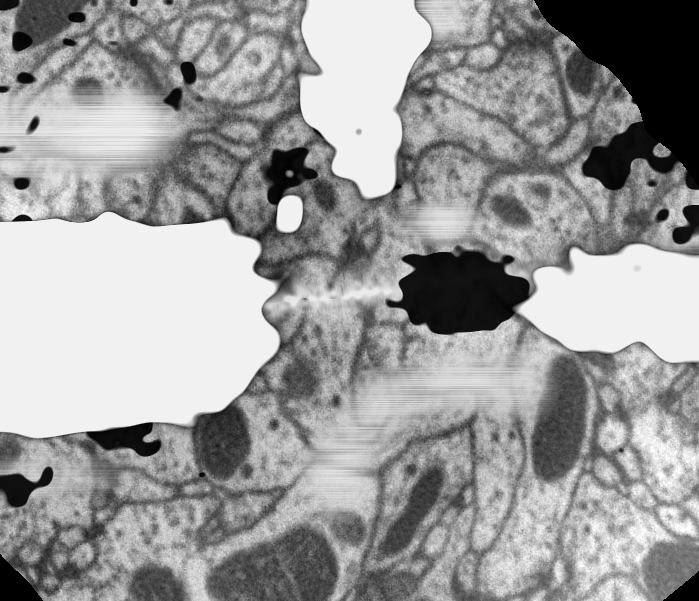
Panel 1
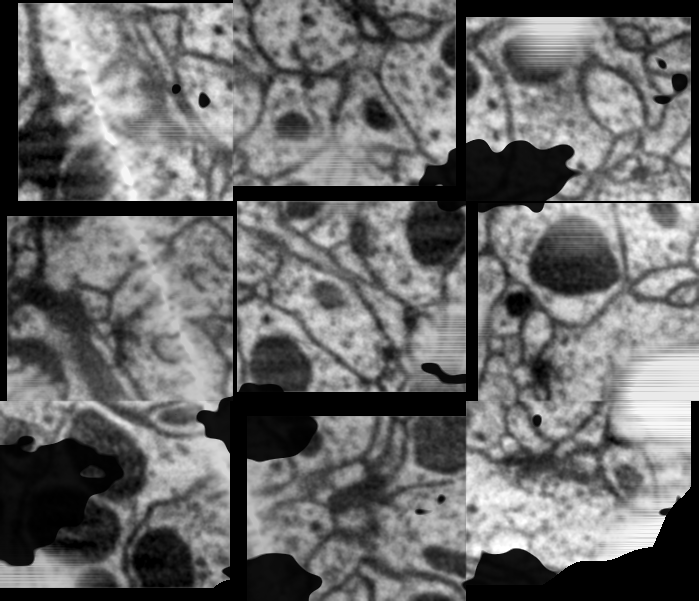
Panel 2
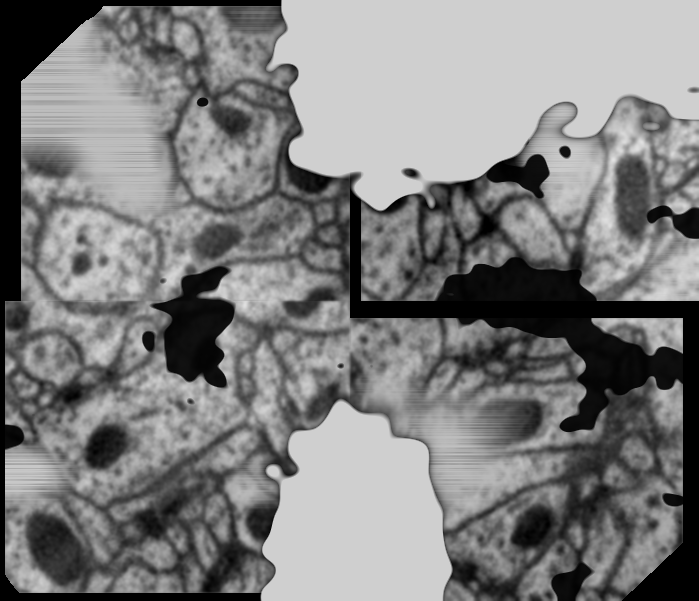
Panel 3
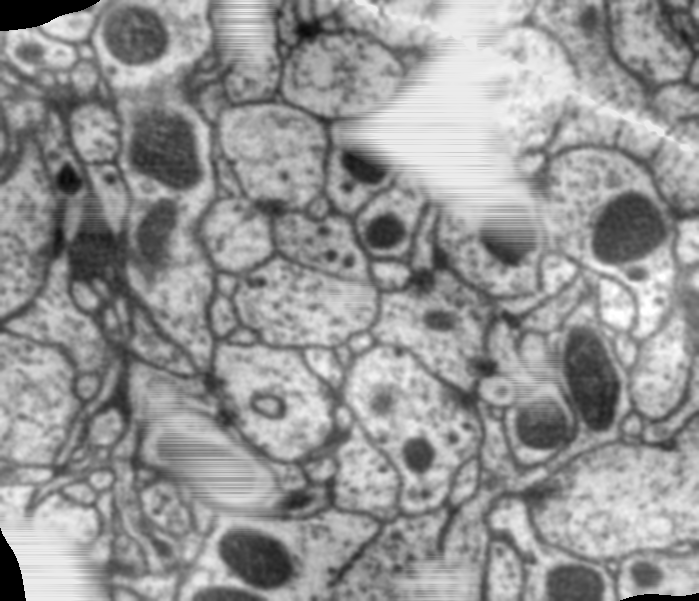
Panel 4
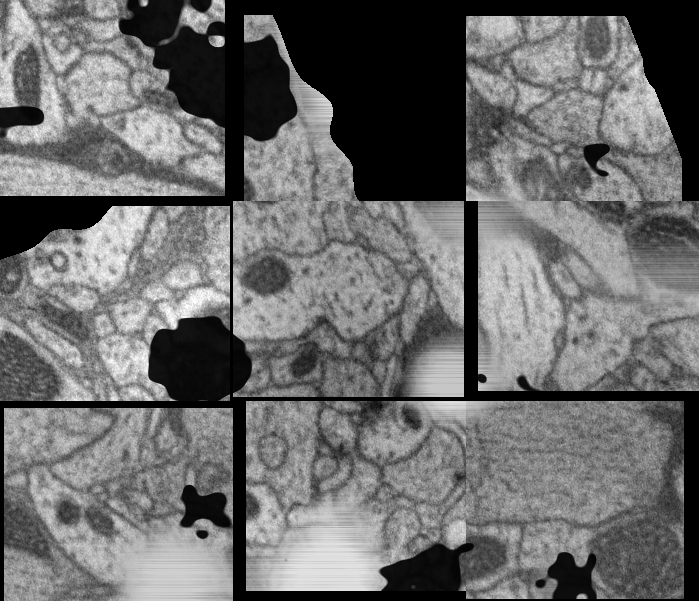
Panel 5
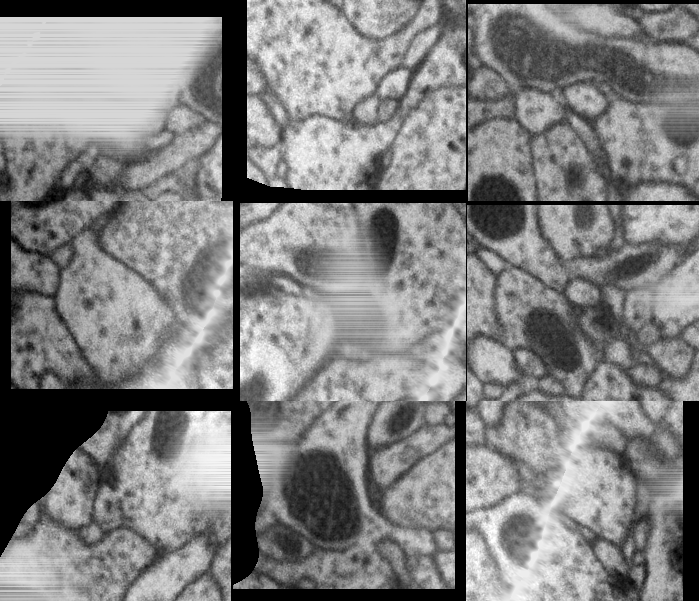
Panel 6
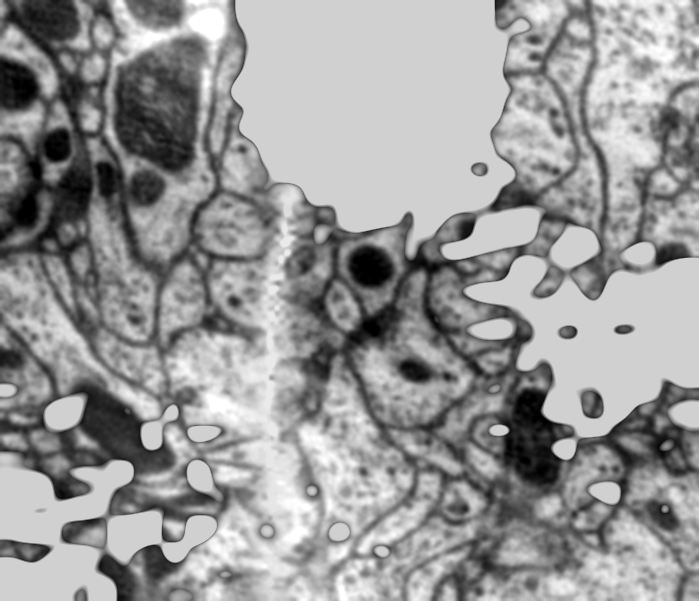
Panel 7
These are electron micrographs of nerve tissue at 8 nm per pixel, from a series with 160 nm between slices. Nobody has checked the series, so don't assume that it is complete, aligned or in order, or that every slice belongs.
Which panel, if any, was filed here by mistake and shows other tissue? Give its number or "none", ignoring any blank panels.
5

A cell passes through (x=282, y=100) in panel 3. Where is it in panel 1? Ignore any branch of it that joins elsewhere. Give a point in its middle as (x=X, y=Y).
(x=129, y=484)

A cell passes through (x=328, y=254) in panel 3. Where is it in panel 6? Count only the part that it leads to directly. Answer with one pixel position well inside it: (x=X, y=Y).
(x=657, y=212)

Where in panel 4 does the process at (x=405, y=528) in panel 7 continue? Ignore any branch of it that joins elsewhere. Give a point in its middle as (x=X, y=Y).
(x=465, y=482)

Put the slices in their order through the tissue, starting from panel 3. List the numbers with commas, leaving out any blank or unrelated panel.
3, 1, 7, 4, 2, 6

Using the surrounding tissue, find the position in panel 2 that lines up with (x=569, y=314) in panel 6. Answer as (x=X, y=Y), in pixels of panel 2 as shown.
(x=216, y=289)

